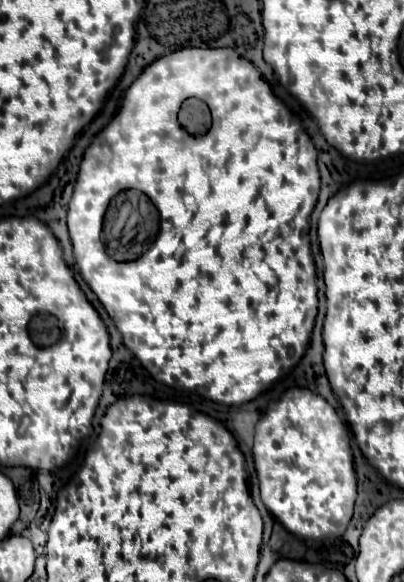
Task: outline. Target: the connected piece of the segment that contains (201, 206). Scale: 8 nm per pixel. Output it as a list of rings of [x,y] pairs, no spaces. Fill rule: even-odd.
[[[186,47],[168,55],[158,57],[150,63],[126,89],[122,105],[116,117],[94,137],[88,145],[78,179],[74,185],[74,193],[68,205],[68,231],[74,247],[74,259],[78,263],[82,279],[90,285],[96,293],[104,309],[108,311],[110,319],[122,333],[124,345],[140,359],[140,363],[148,369],[148,373],[170,387],[182,387],[196,391],[198,395],[226,403],[226,405],[242,405],[258,397],[272,381],[276,381],[284,371],[292,369],[304,355],[310,333],[314,327],[314,319],[318,313],[318,297],[316,297],[316,269],[314,259],[310,253],[310,225],[308,217],[316,205],[320,193],[320,175],[316,165],[316,147],[312,145],[308,133],[302,133],[302,123],[290,113],[290,109],[272,93],[270,85],[262,79],[260,71],[244,57],[234,53],[232,49],[200,49],[200,47]],[[196,97],[202,99],[212,113],[212,127],[204,135],[192,135],[180,127],[176,113],[184,99]],[[118,189],[142,189],[160,211],[160,230],[158,241],[142,255],[138,261],[118,262],[106,257],[105,245],[101,239],[103,217],[110,203],[110,197],[118,193]]]

